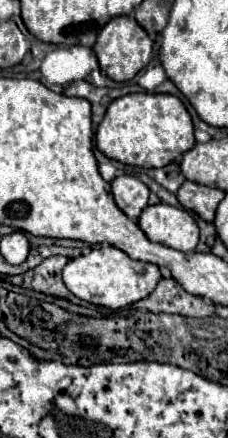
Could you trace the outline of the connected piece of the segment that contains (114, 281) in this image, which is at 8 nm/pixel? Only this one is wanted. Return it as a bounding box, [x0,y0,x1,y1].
[62,245,160,309]

